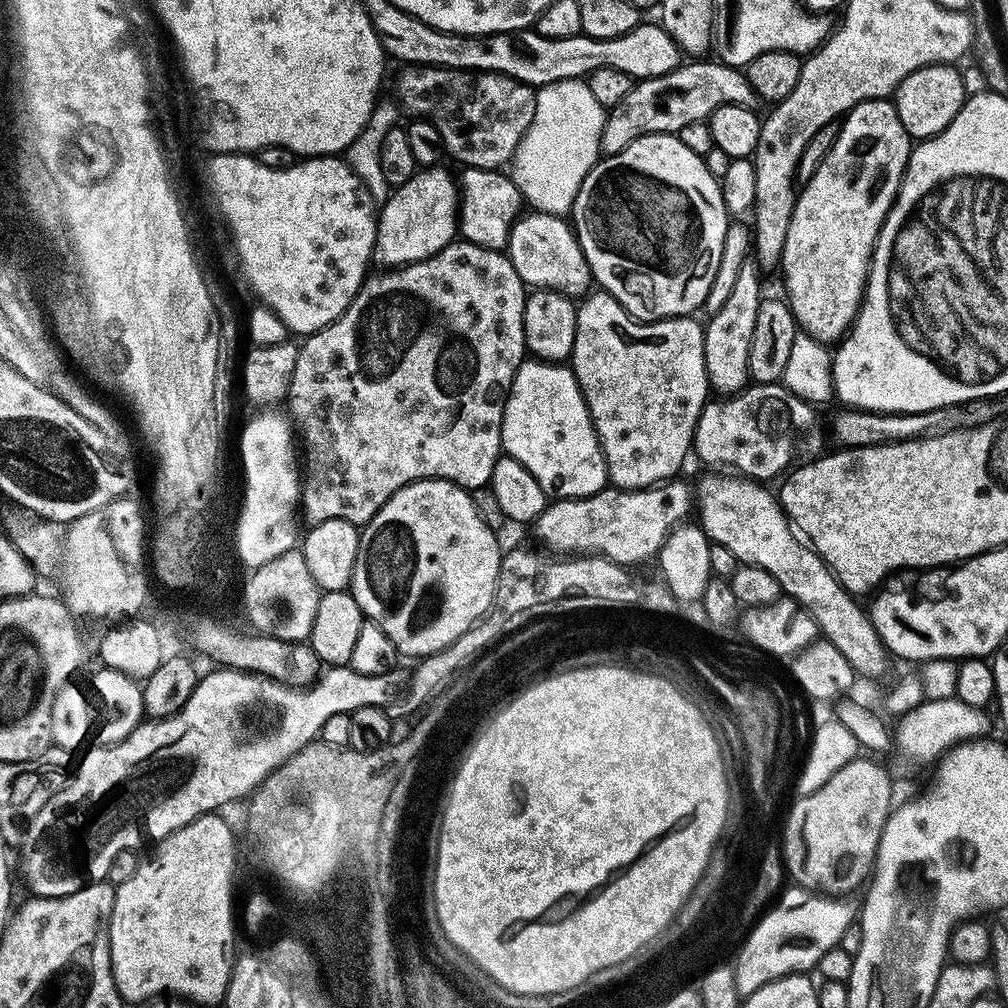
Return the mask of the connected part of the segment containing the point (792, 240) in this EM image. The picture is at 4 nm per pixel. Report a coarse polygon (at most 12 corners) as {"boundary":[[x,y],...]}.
{"boundary":[[848,113],[799,189],[782,273],[803,335],[852,331],[914,141]]}

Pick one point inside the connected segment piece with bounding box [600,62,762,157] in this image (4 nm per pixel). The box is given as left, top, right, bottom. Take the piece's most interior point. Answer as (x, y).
(691, 94)

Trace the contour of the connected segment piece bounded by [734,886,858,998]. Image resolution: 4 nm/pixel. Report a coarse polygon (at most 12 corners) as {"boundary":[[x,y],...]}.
{"boundary":[[792,886],[753,927],[737,994],[819,969],[851,899]]}

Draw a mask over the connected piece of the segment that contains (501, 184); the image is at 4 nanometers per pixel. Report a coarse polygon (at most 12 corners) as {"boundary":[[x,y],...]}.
{"boundary":[[463,171],[460,234],[505,251],[524,196],[503,171]]}

